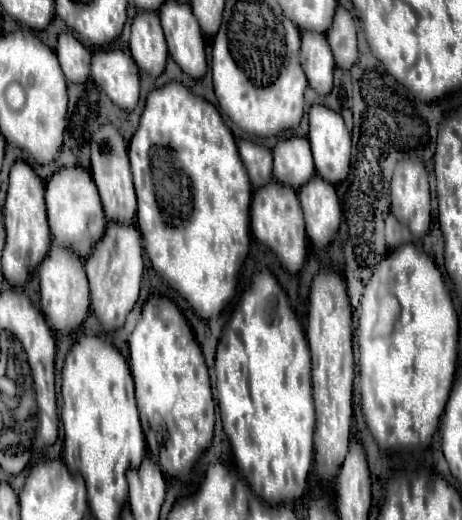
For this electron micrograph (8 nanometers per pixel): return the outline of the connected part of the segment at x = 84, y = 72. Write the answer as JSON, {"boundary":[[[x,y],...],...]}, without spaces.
{"boundary":[[[68,32],[58,36],[56,54],[62,66],[66,80],[70,82],[84,82],[90,76],[90,58],[92,54]]]}

